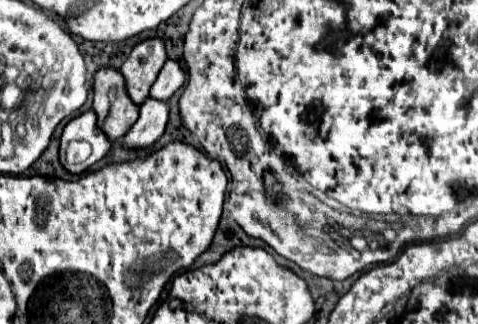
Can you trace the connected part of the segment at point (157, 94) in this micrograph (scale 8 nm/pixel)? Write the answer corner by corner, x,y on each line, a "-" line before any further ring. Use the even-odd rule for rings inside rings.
168,60
160,70
156,82
152,84
150,96
154,100
164,100
164,102
170,100
170,96
184,84
184,78
186,78
186,72
180,68
180,64
174,60

